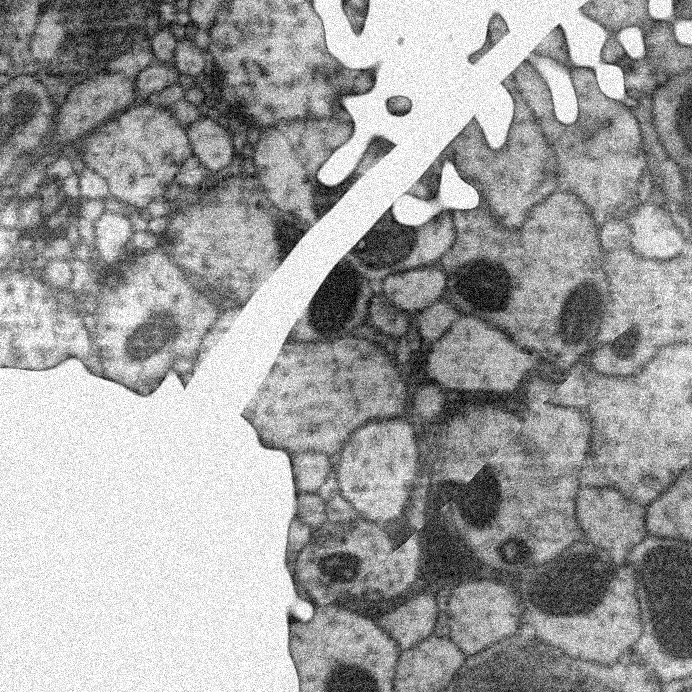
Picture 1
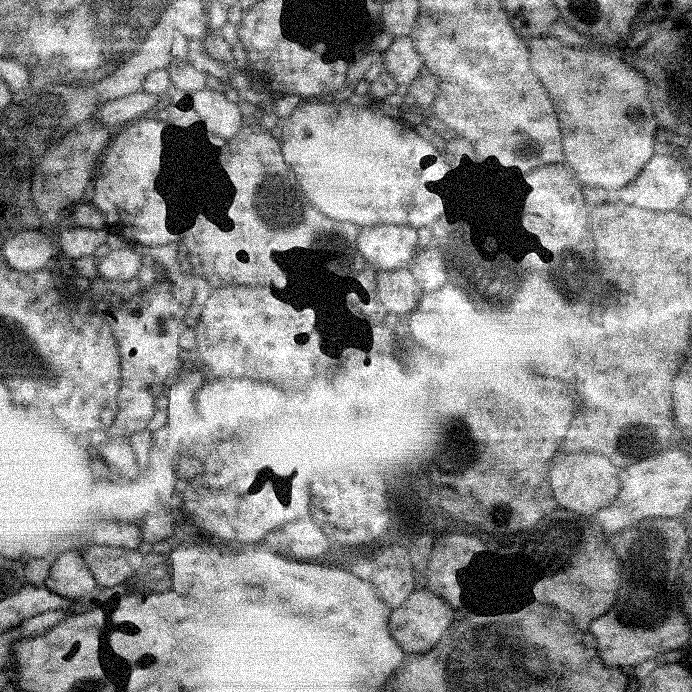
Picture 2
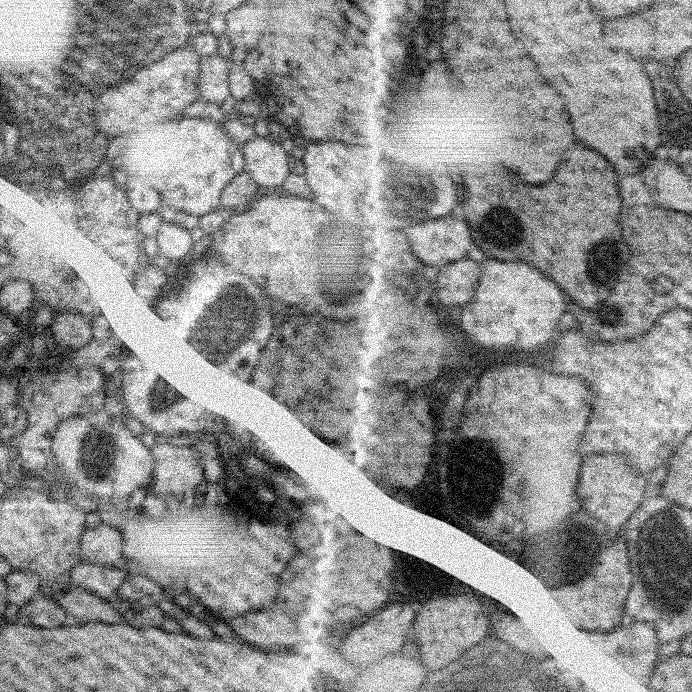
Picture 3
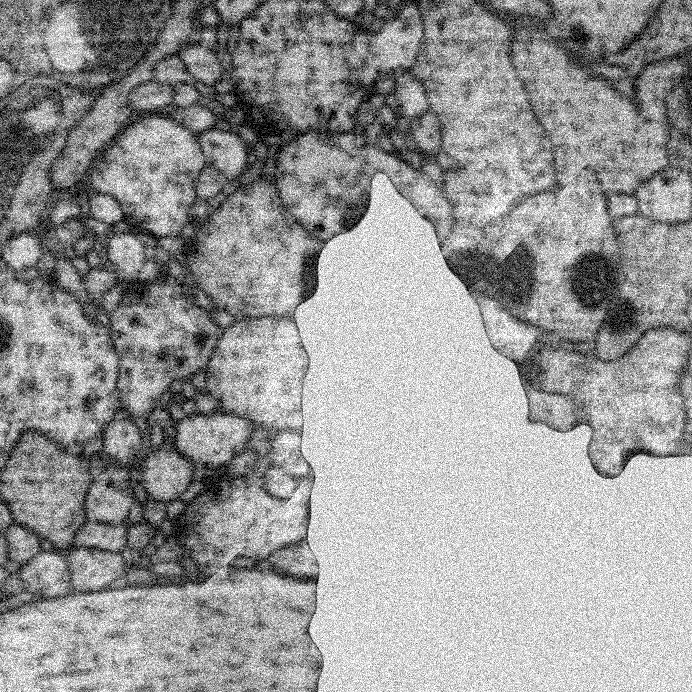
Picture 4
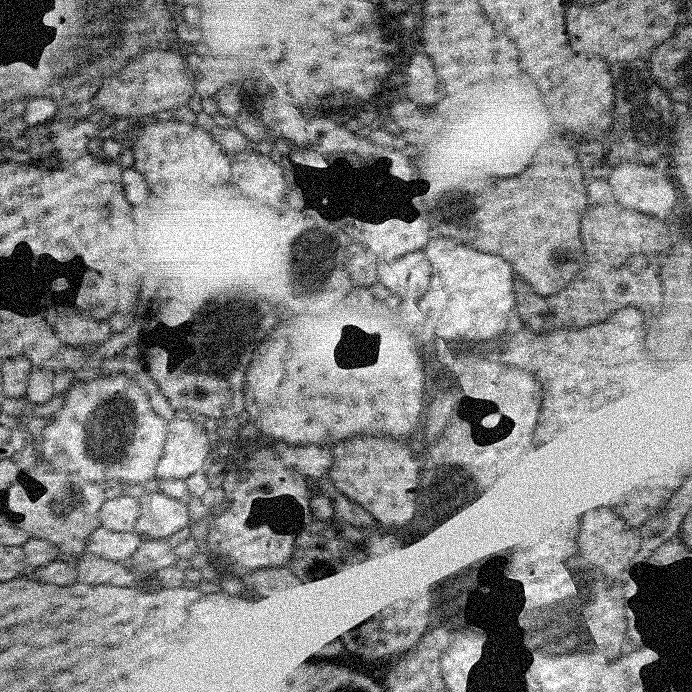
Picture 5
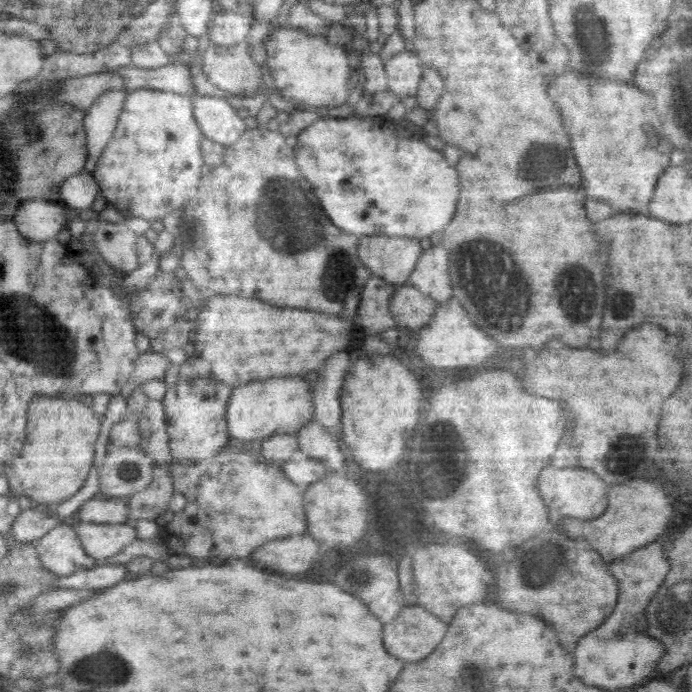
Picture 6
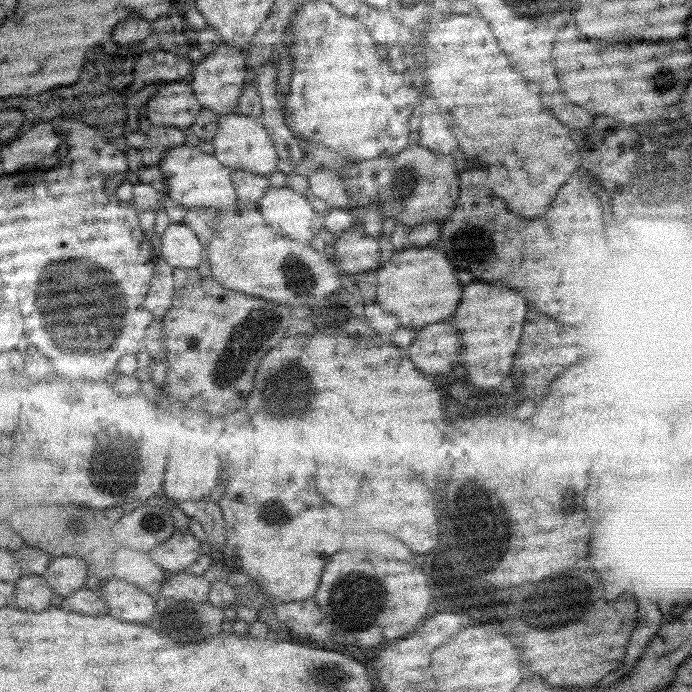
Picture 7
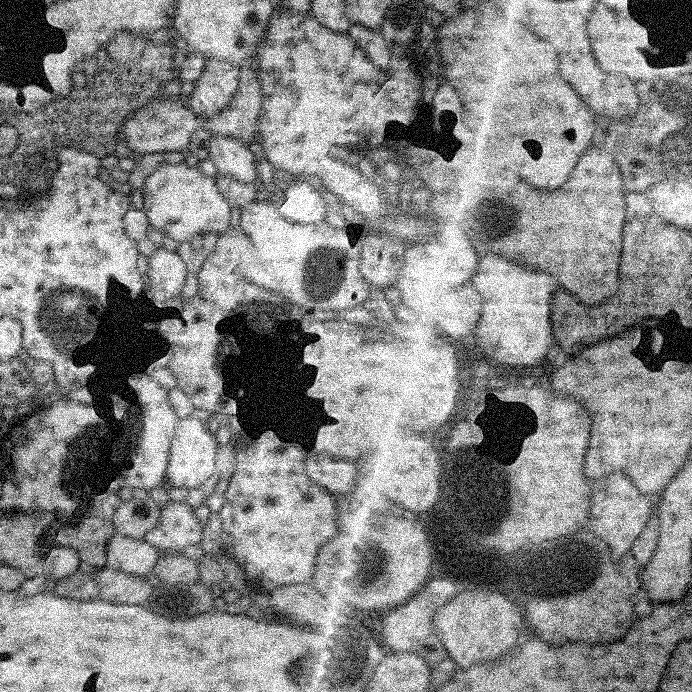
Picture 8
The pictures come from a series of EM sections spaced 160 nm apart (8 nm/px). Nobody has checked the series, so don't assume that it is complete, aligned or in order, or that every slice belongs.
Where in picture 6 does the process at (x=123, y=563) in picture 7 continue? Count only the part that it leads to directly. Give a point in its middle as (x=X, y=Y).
(x=100, y=509)

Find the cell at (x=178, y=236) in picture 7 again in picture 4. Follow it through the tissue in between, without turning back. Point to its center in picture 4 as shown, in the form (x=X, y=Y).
(x=126, y=252)

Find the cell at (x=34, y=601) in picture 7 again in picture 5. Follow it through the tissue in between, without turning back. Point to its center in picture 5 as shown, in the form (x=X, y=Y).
(x=8, y=560)

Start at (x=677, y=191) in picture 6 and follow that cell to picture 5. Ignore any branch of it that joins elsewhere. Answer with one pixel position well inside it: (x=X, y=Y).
(x=638, y=187)

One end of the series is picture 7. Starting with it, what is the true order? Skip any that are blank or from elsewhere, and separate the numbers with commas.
7, 8, 5, 3, 1, 4, 2, 6

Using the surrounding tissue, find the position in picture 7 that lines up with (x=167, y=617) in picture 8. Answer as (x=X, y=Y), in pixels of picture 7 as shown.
(x=169, y=622)

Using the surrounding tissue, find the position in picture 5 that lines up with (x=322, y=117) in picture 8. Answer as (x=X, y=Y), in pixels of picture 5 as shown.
(x=314, y=52)

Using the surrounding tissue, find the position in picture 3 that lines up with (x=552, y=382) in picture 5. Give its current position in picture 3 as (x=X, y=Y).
(x=604, y=394)

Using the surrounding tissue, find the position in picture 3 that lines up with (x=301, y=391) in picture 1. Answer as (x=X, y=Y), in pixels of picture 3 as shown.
(x=308, y=363)

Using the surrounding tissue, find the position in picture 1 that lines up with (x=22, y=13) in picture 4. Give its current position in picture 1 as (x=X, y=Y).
(x=9, y=0)

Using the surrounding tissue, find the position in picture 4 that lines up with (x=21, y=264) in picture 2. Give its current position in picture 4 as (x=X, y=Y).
(x=19, y=253)

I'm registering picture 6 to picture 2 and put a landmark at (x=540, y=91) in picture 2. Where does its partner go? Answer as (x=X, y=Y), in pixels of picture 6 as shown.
(x=549, y=109)

